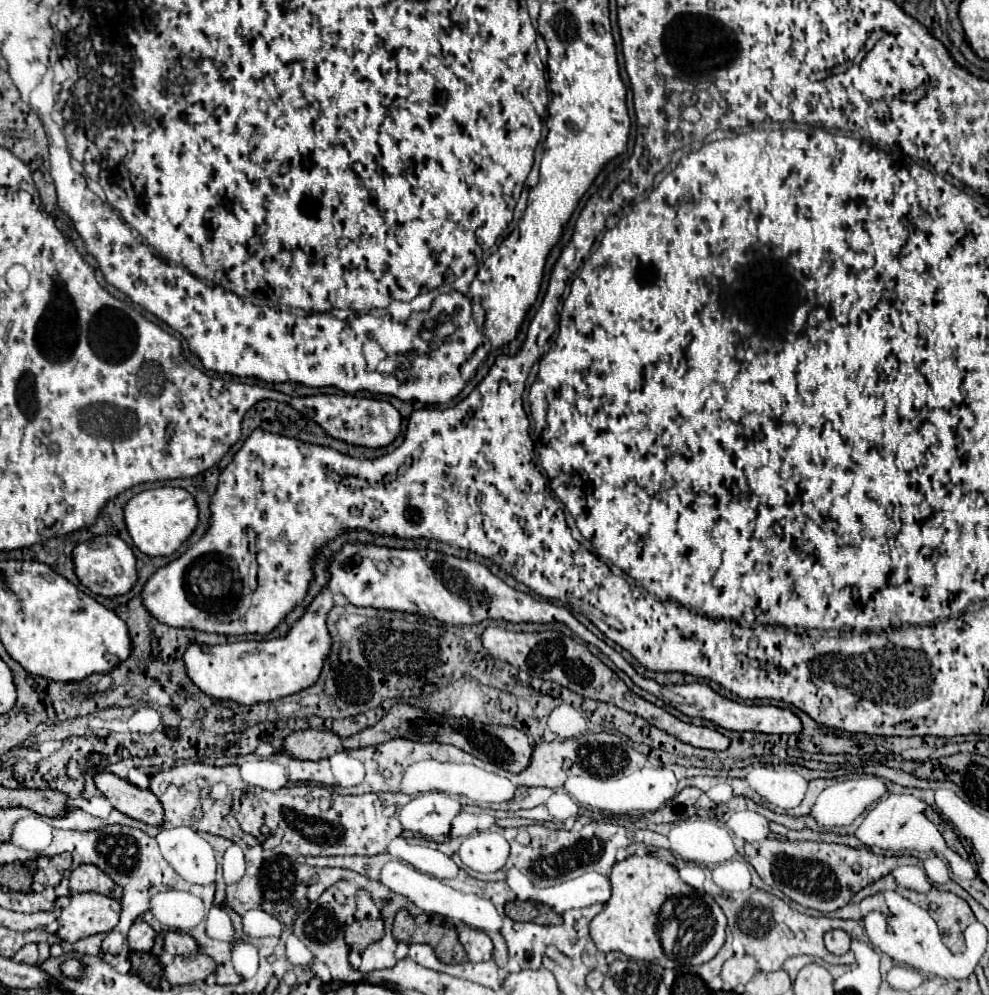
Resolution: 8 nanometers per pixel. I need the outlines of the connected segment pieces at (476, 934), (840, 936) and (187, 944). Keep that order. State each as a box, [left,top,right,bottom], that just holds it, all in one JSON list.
[[460,926,492,962],[824,930,850,954],[164,932,198,956]]

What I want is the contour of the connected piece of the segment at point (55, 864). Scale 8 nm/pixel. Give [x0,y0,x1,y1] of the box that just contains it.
[34,854,72,886]

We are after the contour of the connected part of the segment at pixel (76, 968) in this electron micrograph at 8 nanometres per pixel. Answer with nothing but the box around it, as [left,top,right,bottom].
[60,958,84,978]

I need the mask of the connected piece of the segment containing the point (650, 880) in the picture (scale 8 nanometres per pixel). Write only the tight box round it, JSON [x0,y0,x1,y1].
[590,854,726,968]

